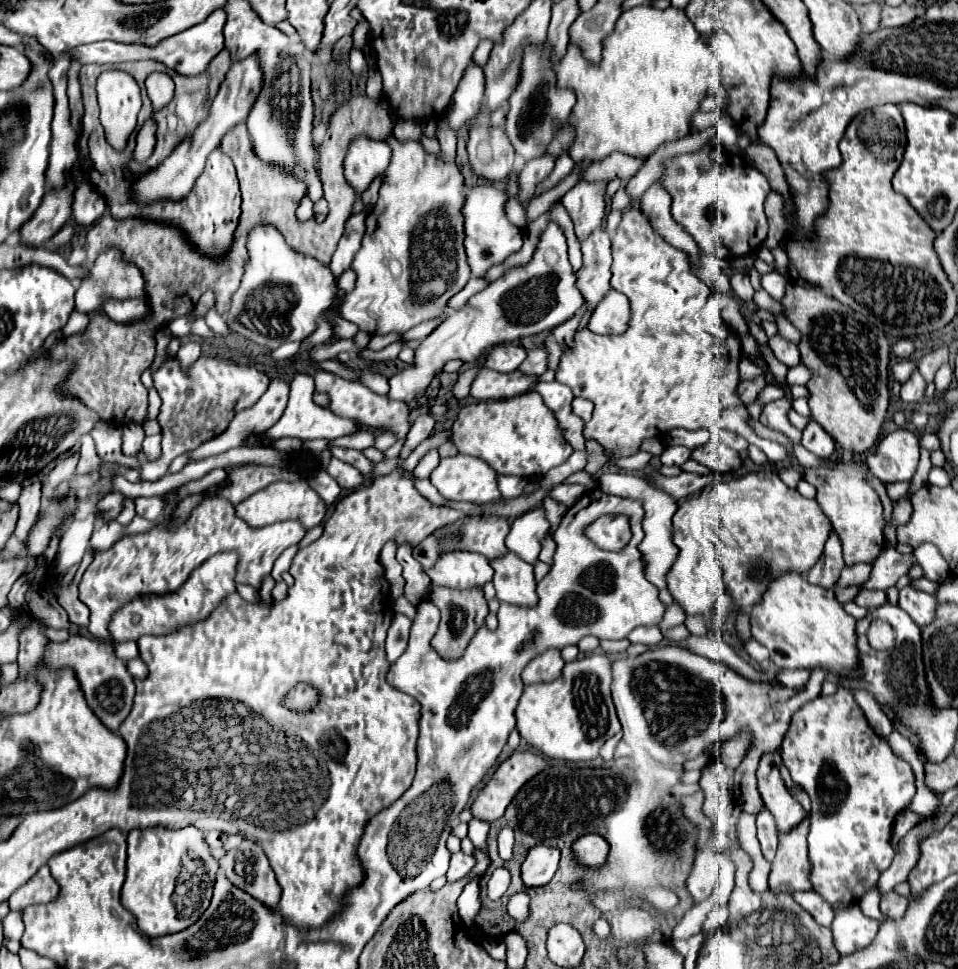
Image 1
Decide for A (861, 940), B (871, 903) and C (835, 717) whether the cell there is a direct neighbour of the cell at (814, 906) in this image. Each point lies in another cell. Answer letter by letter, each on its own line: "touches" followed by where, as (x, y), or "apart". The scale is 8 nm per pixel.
A: touches (833, 919)
B: apart
C: touches (822, 896)

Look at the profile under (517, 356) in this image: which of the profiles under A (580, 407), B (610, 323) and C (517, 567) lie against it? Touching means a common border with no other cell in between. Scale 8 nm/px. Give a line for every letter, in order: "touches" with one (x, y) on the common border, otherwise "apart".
A: apart
B: apart
C: apart

